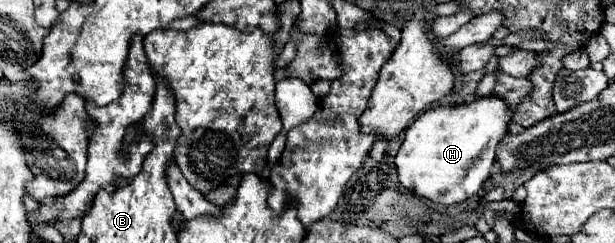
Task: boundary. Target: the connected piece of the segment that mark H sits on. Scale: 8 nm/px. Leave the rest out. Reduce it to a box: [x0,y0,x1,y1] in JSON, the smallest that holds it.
[396,97,512,205]

